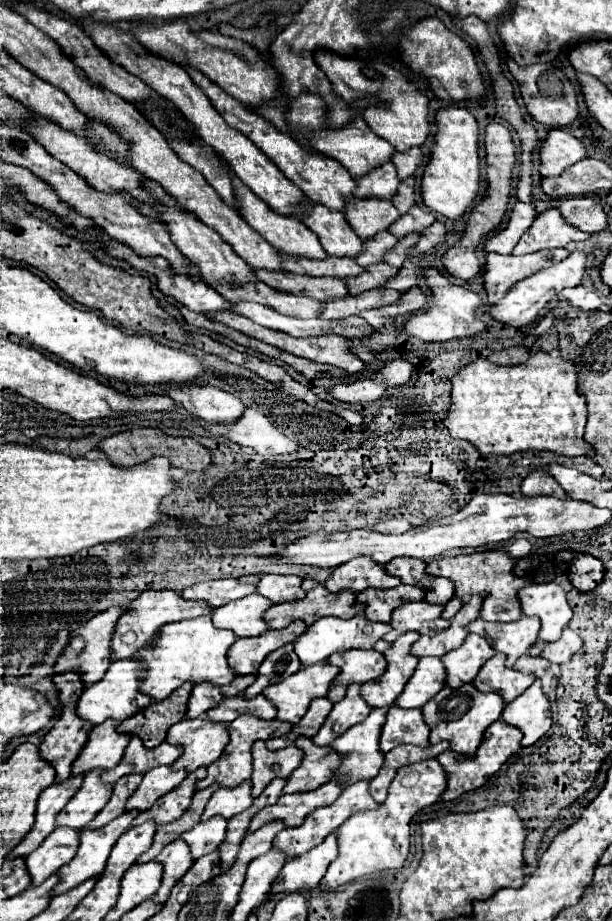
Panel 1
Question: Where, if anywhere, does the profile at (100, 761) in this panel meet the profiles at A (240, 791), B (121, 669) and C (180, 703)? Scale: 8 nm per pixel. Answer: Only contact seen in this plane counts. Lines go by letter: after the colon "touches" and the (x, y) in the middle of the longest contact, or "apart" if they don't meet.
A: apart
B: touches (107, 719)
C: touches (122, 731)

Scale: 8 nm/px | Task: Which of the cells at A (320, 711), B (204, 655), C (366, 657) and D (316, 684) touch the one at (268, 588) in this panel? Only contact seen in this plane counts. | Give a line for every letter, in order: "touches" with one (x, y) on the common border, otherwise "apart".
A: apart
B: apart
C: apart
D: apart

